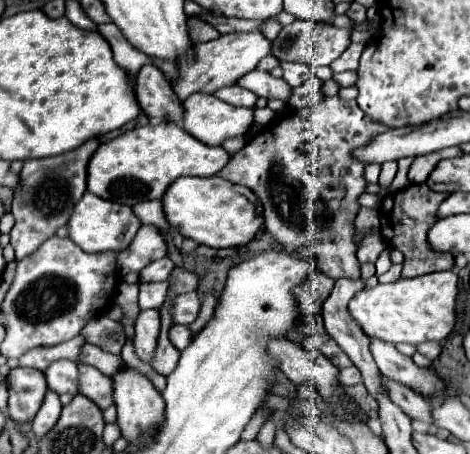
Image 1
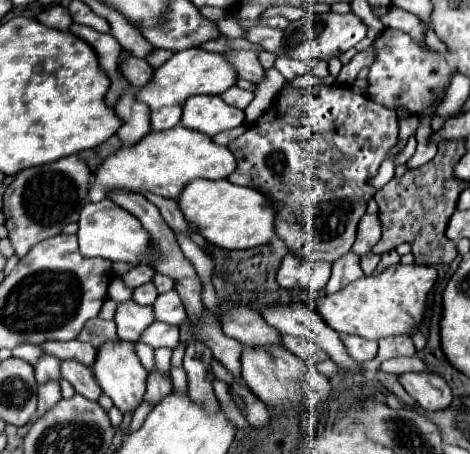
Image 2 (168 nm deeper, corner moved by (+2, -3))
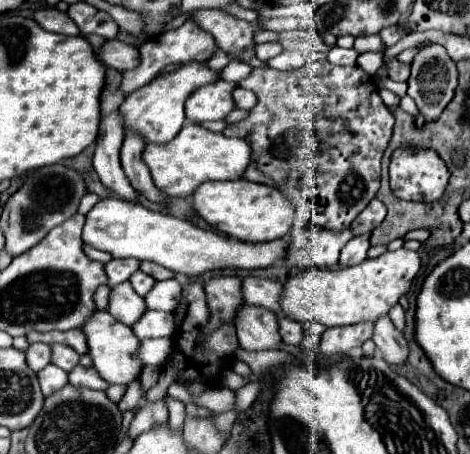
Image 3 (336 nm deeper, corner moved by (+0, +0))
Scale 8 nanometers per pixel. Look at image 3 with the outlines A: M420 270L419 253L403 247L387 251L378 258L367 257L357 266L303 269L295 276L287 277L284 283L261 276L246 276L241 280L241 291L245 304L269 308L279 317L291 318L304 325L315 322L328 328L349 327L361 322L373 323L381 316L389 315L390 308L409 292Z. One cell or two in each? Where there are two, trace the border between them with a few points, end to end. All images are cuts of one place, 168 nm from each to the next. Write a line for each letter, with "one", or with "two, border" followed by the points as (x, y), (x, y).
A: two, border (282, 283), (278, 305), (285, 316)

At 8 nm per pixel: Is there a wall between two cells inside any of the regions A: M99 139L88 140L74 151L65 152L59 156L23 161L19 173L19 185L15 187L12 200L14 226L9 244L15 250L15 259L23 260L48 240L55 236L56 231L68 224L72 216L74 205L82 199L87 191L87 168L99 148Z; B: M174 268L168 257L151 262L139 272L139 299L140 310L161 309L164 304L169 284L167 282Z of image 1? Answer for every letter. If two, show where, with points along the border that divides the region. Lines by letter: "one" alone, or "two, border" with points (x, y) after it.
A: one
B: two, border (166, 281), (152, 281), (139, 283)

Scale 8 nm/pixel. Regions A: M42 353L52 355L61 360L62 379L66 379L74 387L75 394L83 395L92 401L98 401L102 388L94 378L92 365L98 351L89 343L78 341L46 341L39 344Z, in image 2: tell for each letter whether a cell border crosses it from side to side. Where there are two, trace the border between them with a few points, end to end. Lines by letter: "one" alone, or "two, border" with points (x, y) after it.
A: two, border (61, 360), (77, 360), (90, 368)

